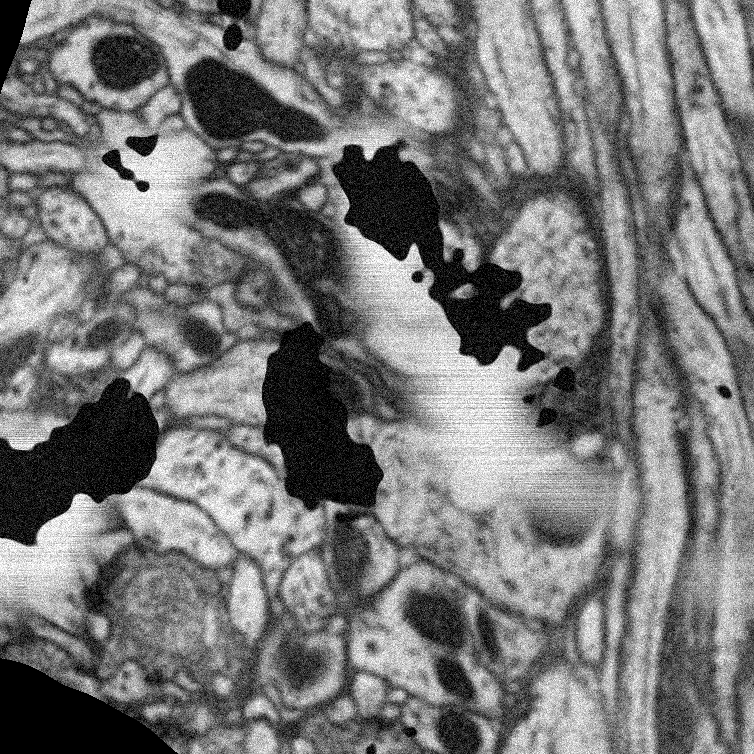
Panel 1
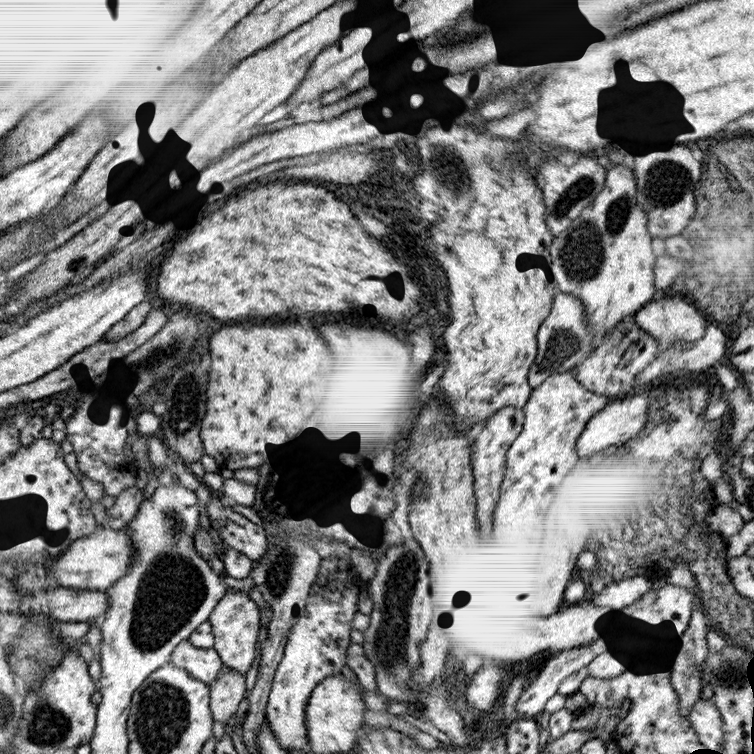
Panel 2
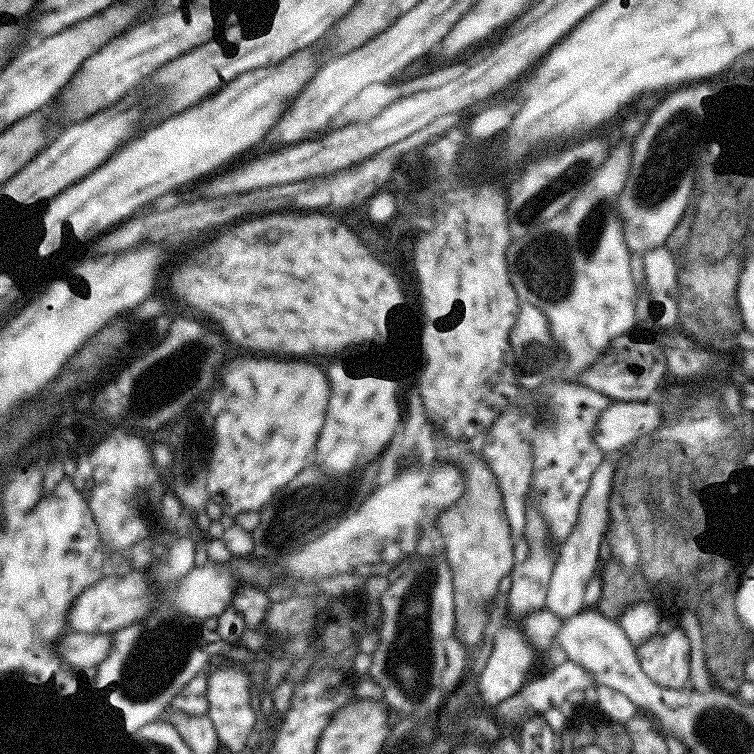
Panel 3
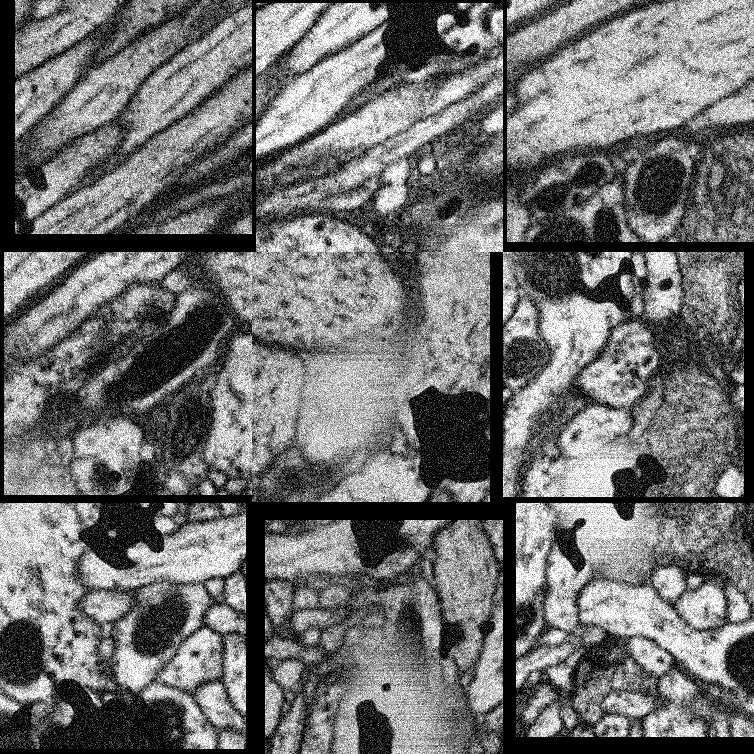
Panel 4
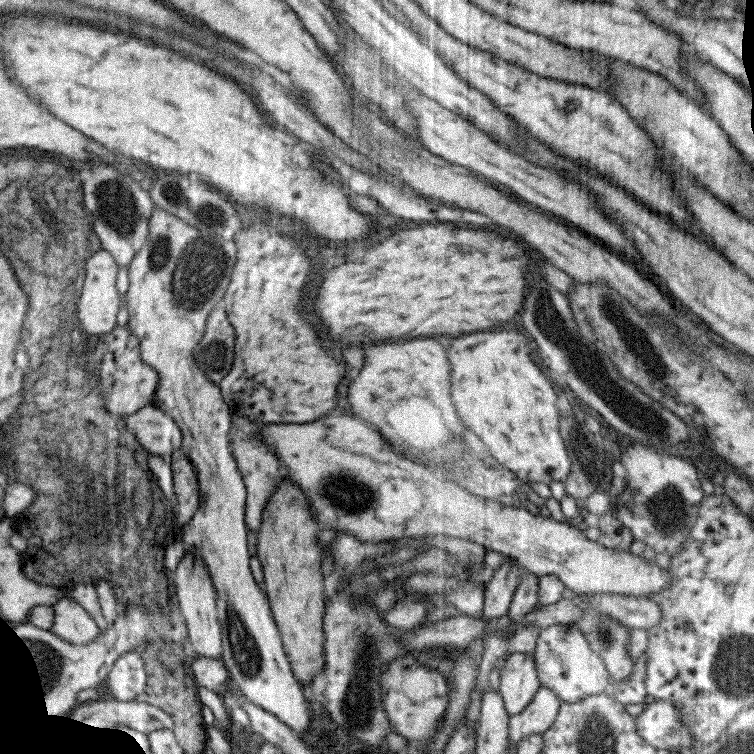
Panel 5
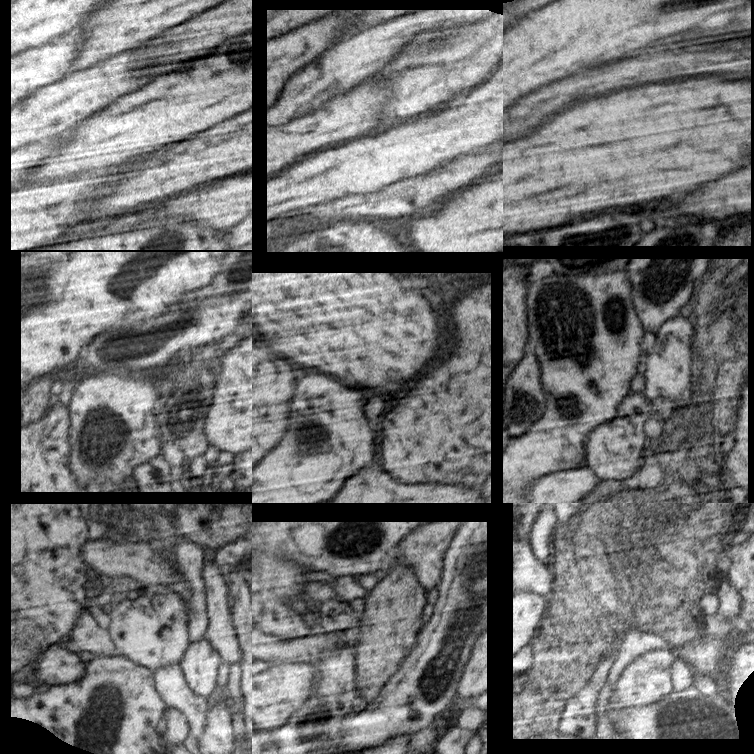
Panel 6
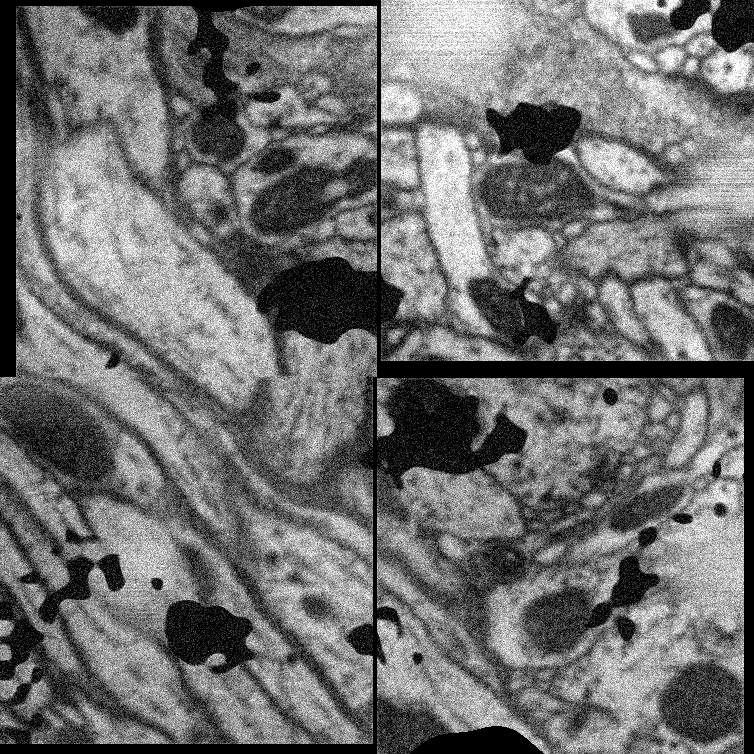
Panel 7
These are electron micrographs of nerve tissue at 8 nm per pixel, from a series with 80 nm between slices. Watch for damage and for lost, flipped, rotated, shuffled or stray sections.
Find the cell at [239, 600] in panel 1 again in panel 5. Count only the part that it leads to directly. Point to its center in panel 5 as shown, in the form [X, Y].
[158, 434]

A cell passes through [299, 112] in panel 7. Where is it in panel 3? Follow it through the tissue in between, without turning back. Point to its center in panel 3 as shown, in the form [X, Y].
[659, 272]

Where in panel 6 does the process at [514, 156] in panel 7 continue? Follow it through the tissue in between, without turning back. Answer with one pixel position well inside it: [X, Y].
[587, 338]

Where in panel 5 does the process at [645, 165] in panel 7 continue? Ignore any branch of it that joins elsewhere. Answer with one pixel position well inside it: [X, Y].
[195, 594]

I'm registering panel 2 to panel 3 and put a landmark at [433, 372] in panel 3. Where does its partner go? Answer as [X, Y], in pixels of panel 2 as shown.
[449, 369]

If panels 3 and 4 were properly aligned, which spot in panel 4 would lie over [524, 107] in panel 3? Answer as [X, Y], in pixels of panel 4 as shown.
[541, 97]

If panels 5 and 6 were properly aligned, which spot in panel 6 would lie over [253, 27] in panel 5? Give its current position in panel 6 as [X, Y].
[571, 45]

